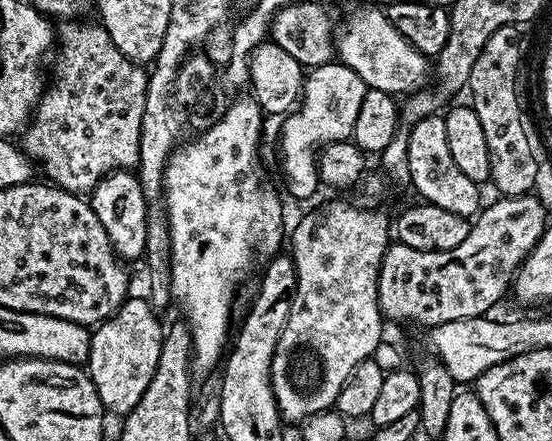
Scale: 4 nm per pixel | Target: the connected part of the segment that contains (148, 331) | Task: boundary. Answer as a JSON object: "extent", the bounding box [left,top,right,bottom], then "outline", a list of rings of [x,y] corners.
{"extent":[86,297,165,417],"outline":[[[129,297],[116,310],[116,314],[112,318],[105,319],[91,332],[92,343],[88,347],[86,370],[92,379],[92,384],[105,412],[112,414],[113,411],[117,417],[123,417],[132,412],[134,405],[138,405],[138,401],[142,401],[142,393],[146,393],[146,385],[150,385],[151,378],[154,377],[158,366],[159,353],[165,335],[165,328],[162,325],[160,327],[156,316],[158,316],[157,312],[147,298],[135,299],[135,297]]]}

